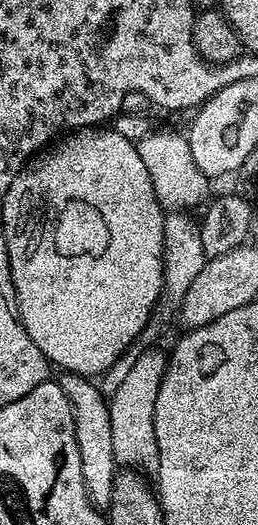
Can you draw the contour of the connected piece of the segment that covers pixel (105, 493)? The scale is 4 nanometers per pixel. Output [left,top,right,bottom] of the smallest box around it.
[60,373,120,508]

